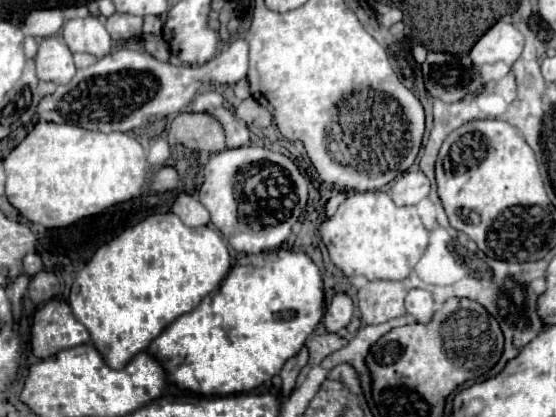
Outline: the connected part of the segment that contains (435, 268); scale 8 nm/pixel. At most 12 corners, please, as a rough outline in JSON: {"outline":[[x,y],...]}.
{"outline":[[445,229],[431,233],[415,265],[429,285],[451,285],[467,271],[447,249]]}

